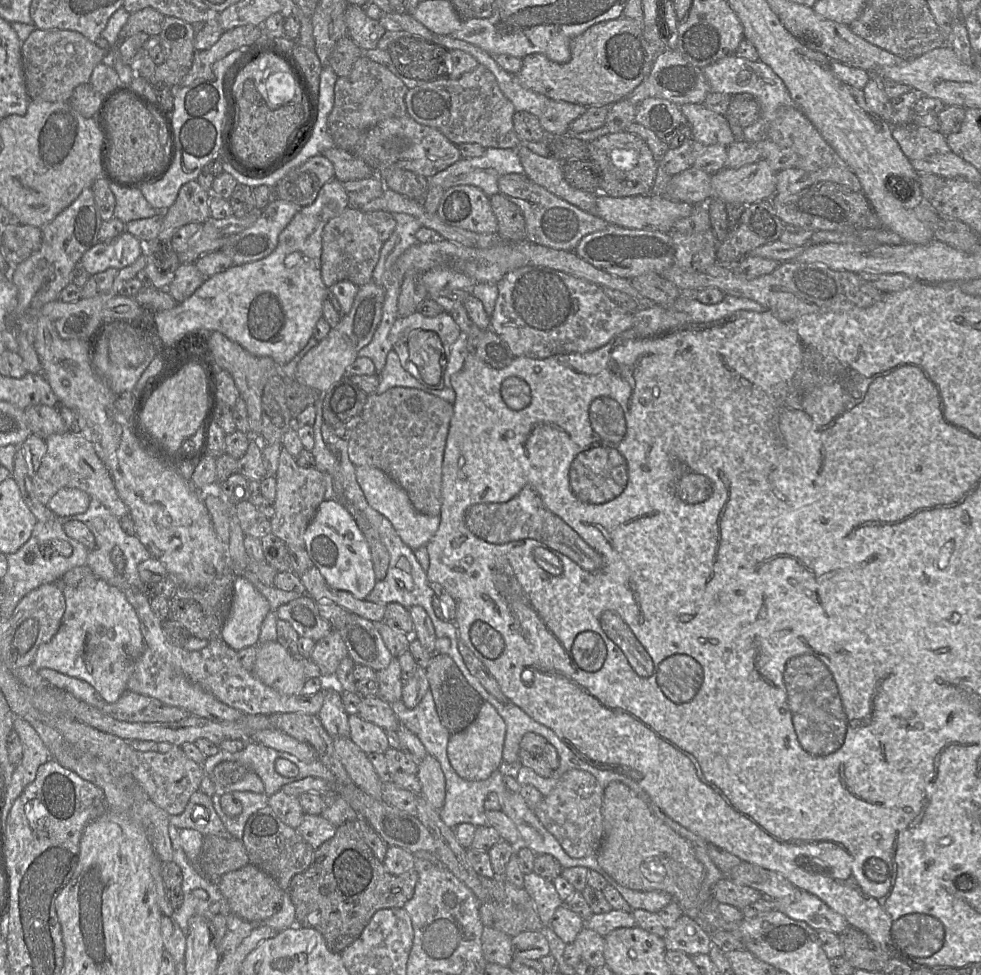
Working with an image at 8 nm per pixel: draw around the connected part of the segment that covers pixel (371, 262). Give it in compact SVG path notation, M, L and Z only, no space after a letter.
M348 206L327 222L322 232L321 275L327 288L340 281L350 281L361 287L372 281L372 274L384 242L368 221L367 214Z

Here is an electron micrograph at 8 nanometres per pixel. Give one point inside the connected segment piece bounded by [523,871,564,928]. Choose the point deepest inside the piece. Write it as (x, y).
(542, 891)

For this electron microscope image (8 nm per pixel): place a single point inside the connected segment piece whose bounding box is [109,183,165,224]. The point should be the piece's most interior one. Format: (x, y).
(130, 204)

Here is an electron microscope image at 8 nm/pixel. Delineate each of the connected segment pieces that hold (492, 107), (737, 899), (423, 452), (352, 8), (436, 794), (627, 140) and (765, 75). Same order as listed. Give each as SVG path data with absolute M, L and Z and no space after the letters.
M484 65L458 79L439 79L409 89L405 96L407 113L416 122L438 129L455 145L477 143L486 148L506 149L521 145L514 130L513 103L499 88L497 79Z
M723 876L713 887L715 903L726 903L742 910L746 906L764 897L759 890L740 885L727 876Z
M393 387L384 393L368 395L361 421L348 441L348 456L354 466L369 466L383 471L407 493L415 510L439 516L442 505L442 463L453 405L416 388Z
M349 4L345 11L347 35L363 50L376 49L379 40L385 34L385 28L379 20L366 14L365 8Z
M427 755L419 764L416 774L421 784L421 795L430 806L440 811L445 803L445 776L439 761L432 755Z
M620 131L607 133L589 143L590 160L596 162L602 171L599 192L612 197L629 197L650 194L658 162L647 143L638 135Z
M727 55L703 69L703 73L709 84L711 92L737 95L741 93L752 94L760 104L760 117L750 126L743 128L743 137L752 143L768 140L766 126L774 118L775 112L782 106L796 107L795 102L783 80L766 63L758 60L750 61L736 55Z

